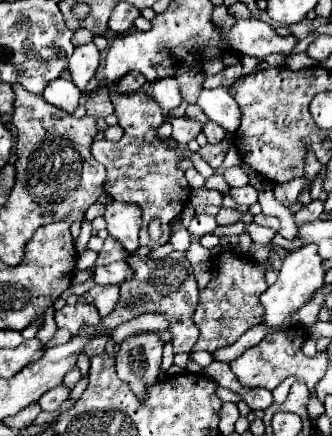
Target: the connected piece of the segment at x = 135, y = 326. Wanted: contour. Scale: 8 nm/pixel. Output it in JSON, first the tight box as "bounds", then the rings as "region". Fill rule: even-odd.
{"bounds":[112,314,168,344],"region":[[[142,314],[130,322],[120,324],[114,332],[112,332],[112,340],[116,344],[122,344],[128,336],[138,334],[138,332],[146,332],[146,330],[168,330],[168,320],[162,318],[160,314]]]}

